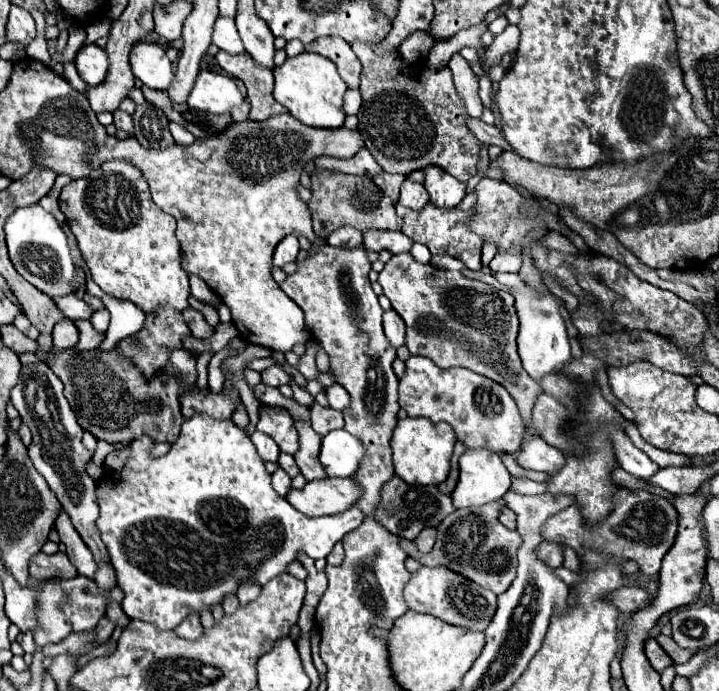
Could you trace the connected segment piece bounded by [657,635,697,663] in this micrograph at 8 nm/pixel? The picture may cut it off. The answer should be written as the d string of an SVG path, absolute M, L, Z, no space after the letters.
M659 635L657 637L659 645L667 651L667 655L673 659L673 663L687 663L697 651L689 651L689 649L681 649L671 637L665 637L665 635Z

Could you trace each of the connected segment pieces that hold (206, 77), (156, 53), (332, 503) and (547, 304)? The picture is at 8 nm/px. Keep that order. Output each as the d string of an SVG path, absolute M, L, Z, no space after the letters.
M199 71L193 91L187 99L191 109L209 111L209 113L227 113L235 105L243 103L235 81L229 75L219 75L213 71Z
M137 41L131 47L129 63L133 75L151 89L167 89L173 81L173 65L159 43Z
M327 477L319 481L309 481L303 489L291 487L285 497L297 511L303 511L303 515L321 517L343 513L351 507L351 503L359 499L359 495L361 491L353 479Z
M513 287L515 293L515 307L519 315L519 337L517 337L517 351L523 363L523 369L529 373L529 377L541 385L541 377L549 373L559 373L569 361L569 337L565 329L565 321L559 315L559 299L553 295L543 295L535 291L533 287Z

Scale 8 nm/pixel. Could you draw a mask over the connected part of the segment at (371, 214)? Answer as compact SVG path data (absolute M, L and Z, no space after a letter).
M315 171L311 175L311 201L309 209L313 215L313 231L317 237L327 239L339 227L355 227L357 231L381 229L381 231L397 231L403 225L403 219L397 217L395 205L387 195L373 183L369 177L347 175L339 171Z

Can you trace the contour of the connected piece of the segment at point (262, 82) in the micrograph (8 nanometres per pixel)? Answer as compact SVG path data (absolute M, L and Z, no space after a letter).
M225 51L217 53L219 65L231 75L245 83L247 97L251 101L249 119L251 121L265 121L277 113L285 113L285 109L273 99L273 73L265 67L259 67L251 55L231 55Z

